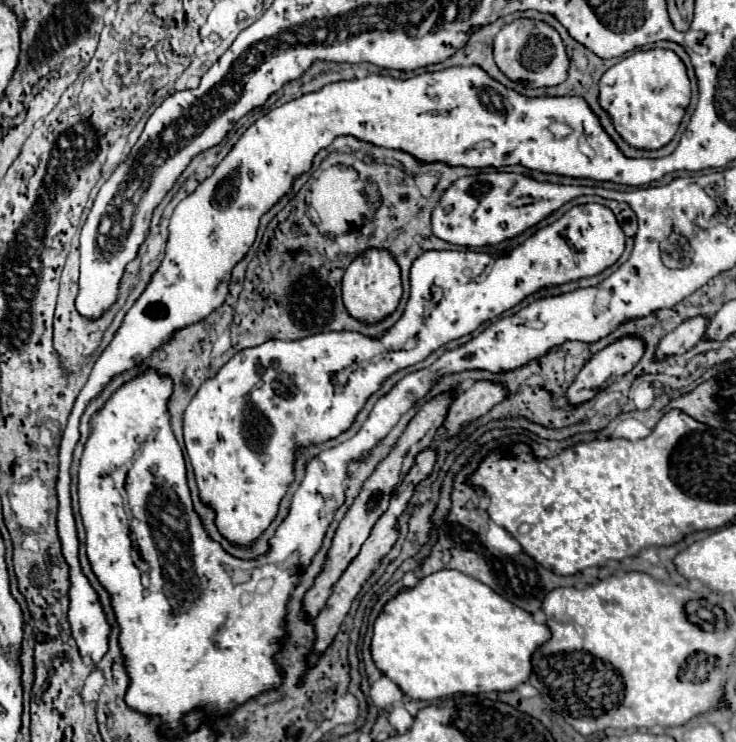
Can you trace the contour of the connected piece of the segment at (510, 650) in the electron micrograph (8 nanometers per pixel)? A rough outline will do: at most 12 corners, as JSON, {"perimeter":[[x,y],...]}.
{"perimeter":[[440,569],[396,593],[374,665],[404,695],[512,691],[546,625]]}

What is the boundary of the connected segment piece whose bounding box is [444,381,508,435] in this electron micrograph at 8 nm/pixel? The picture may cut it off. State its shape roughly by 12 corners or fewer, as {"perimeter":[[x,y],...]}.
{"perimeter":[[476,381],[456,395],[444,427],[462,425],[486,415],[508,397],[494,381]]}

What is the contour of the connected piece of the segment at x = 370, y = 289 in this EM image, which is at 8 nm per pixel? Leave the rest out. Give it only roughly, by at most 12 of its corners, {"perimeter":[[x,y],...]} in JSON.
{"perimeter":[[362,251],[346,269],[342,299],[364,323],[388,317],[402,279],[392,253]]}

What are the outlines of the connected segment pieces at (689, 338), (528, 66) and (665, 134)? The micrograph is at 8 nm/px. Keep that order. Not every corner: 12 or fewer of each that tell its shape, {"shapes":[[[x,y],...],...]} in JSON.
{"shapes":[[[708,317],[684,321],[660,341],[656,357],[686,353],[706,335]],[[514,19],[494,39],[512,81],[552,87],[568,75],[554,27]],[[636,51],[600,81],[600,105],[638,149],[670,143],[686,65]]]}

